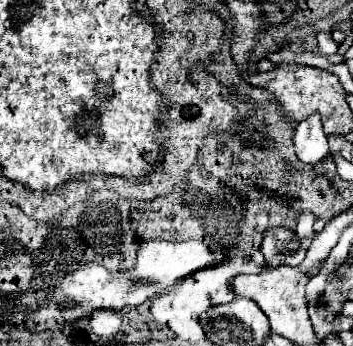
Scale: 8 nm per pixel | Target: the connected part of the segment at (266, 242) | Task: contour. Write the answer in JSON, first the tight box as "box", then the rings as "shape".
{"box":[261,227,289,263],"shape":[[[285,227],[267,229],[263,235],[263,245],[261,245],[265,259],[269,259],[273,263],[281,263],[285,259],[285,255],[279,255],[279,249],[287,243],[287,239],[289,239],[289,229],[285,229]]]}

